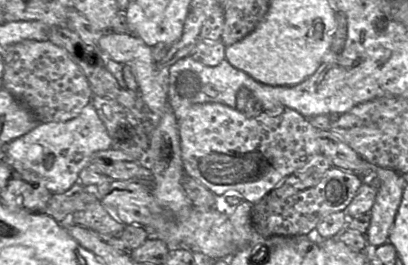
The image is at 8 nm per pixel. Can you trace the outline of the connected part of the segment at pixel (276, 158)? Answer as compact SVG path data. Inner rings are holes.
M215 102L199 103L194 104L189 108L185 118L178 121L178 125L184 173L199 181L216 196L222 196L229 190L236 190L243 196L244 200L249 201L252 204L257 203L266 194L270 193L284 178L304 166L314 155L321 153L318 142L319 129L315 128L310 123L309 119L291 108L285 108L281 113L263 111L256 117L248 117L244 112L240 112L236 108L229 107L225 104Z

